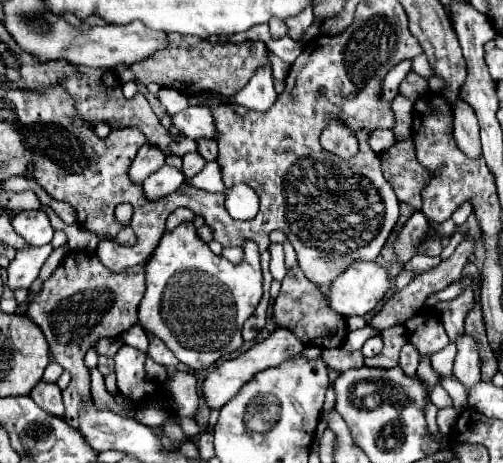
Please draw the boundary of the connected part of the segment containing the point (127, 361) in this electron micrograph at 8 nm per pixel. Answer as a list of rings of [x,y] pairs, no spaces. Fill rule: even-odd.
[[[123,344],[115,356],[117,388],[121,394],[131,396],[133,402],[141,402],[147,394],[155,390],[155,384],[145,376],[145,352]]]

